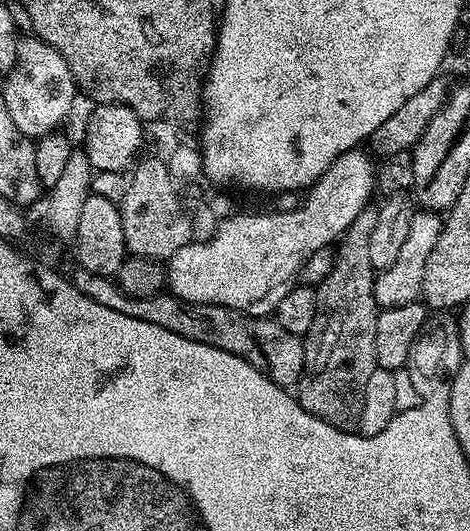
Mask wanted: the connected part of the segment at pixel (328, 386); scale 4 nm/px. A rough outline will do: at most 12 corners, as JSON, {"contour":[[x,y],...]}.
{"contour":[[368,208],[337,243],[303,338],[301,408],[351,428],[377,369]]}

